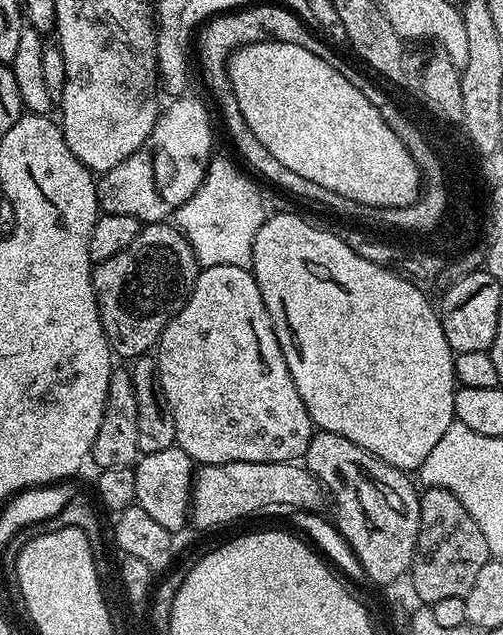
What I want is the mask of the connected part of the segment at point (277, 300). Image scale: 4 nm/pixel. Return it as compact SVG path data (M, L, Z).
M294 212L273 213L265 217L262 228L258 228L258 236L252 249L250 267L256 277L258 288L262 292L262 300L266 304L266 312L272 321L278 344L282 348L282 356L286 360L286 368L290 368L290 376L294 380L294 388L298 388L298 396L302 396L302 404L306 404L306 412L312 418L313 427L329 430L338 436L346 436L358 448L370 452L375 458L405 472L419 471L420 465L430 456L430 451L442 436L446 436L446 428L450 428L456 417L454 396L458 389L454 364L454 352L442 332L440 316L435 305L428 303L429 295L419 287L401 276L395 269L387 265L379 266L371 263L354 252L350 245L343 242L339 233L331 234Z

